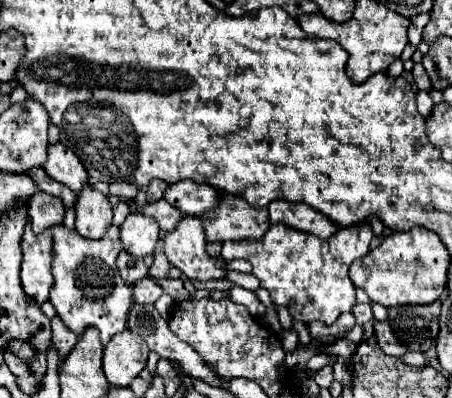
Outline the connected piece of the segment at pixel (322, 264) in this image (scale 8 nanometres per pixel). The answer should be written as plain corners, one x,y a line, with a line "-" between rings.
367,222
353,228
339,228
331,240
321,240
313,234
293,230
285,224
273,224
259,240
229,240
223,244
221,256
229,262
243,258
251,262
253,276
259,278
261,288
269,290
277,306
285,306
297,322
321,320
331,326
343,312
355,304
355,286
349,280
349,264
369,252
373,232

